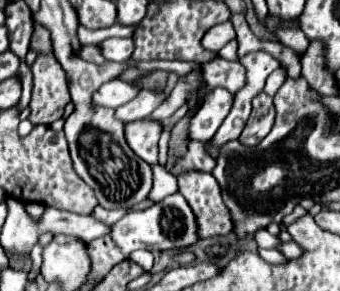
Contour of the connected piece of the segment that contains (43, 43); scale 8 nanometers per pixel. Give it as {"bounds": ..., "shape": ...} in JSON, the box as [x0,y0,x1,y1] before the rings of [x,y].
{"bounds":[31,24,53,54],"shape":[[[33,24],[33,38],[31,38],[31,48],[37,50],[39,54],[43,52],[53,52],[51,48],[51,36],[49,36],[49,30],[43,28],[41,24]]]}

